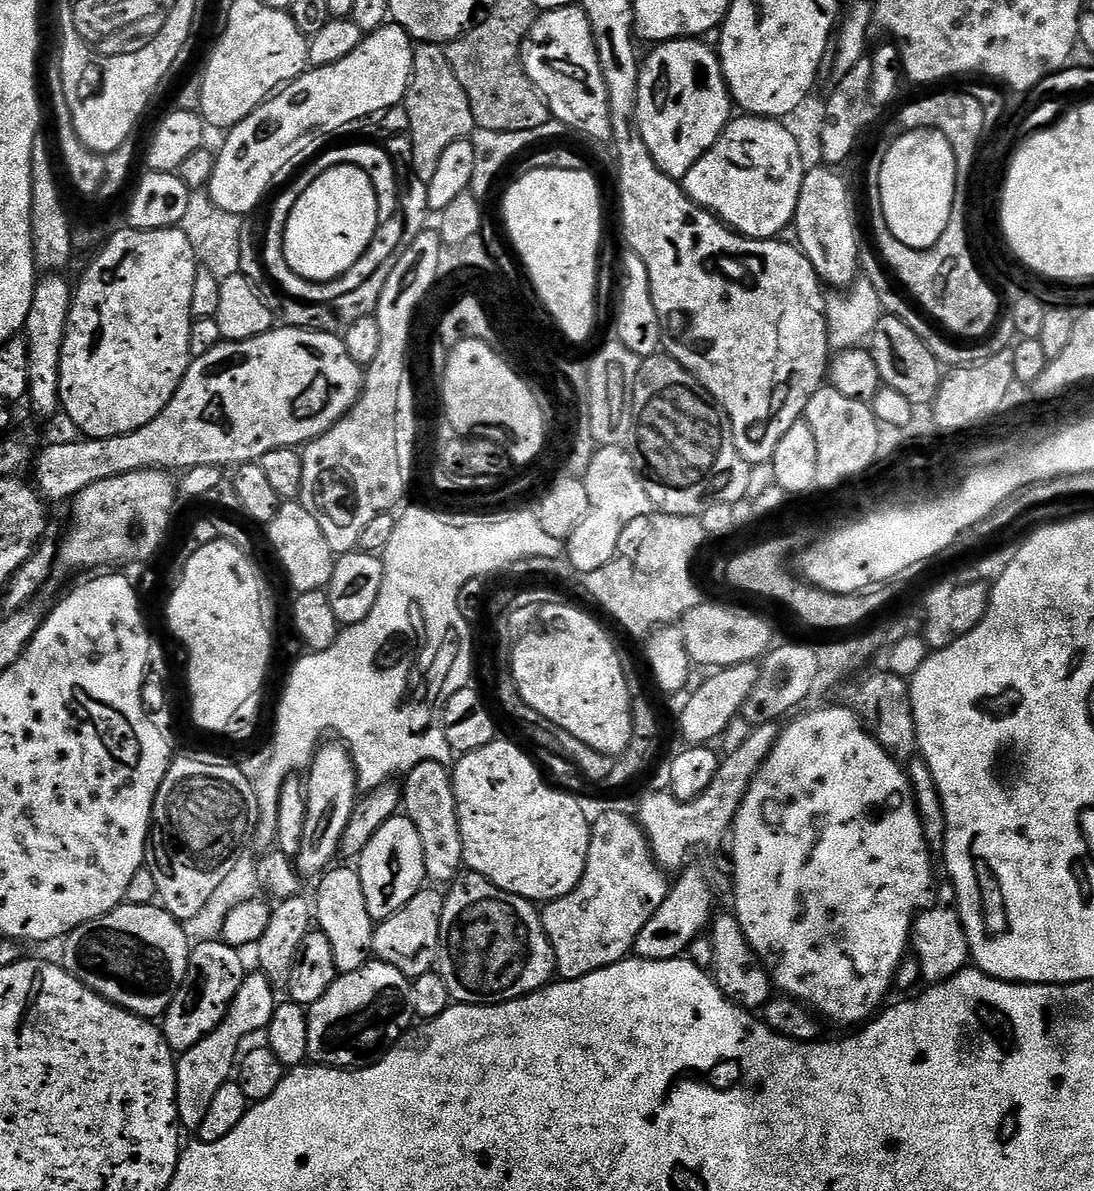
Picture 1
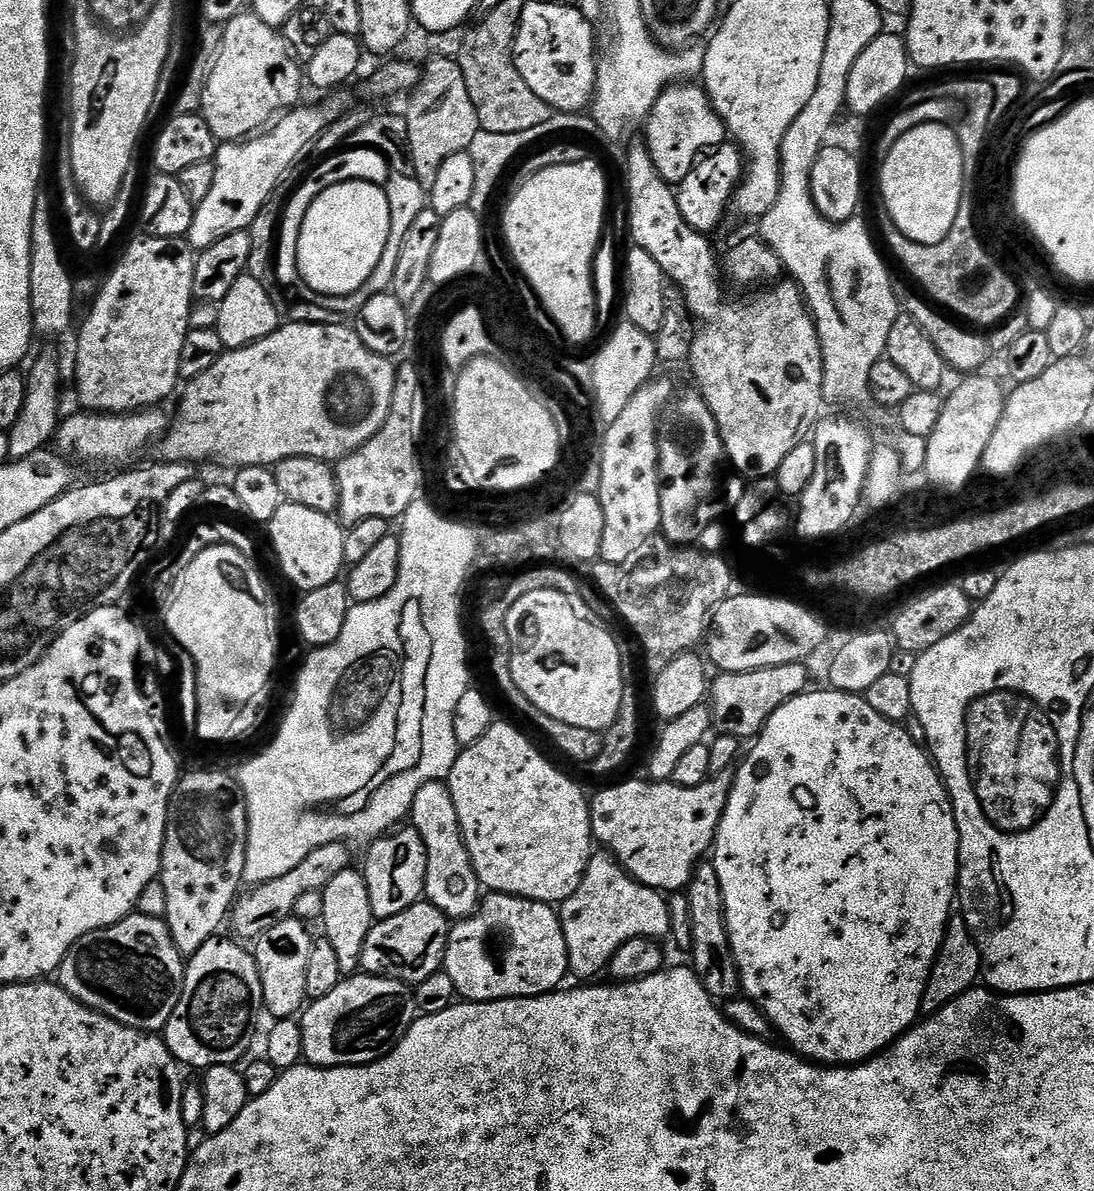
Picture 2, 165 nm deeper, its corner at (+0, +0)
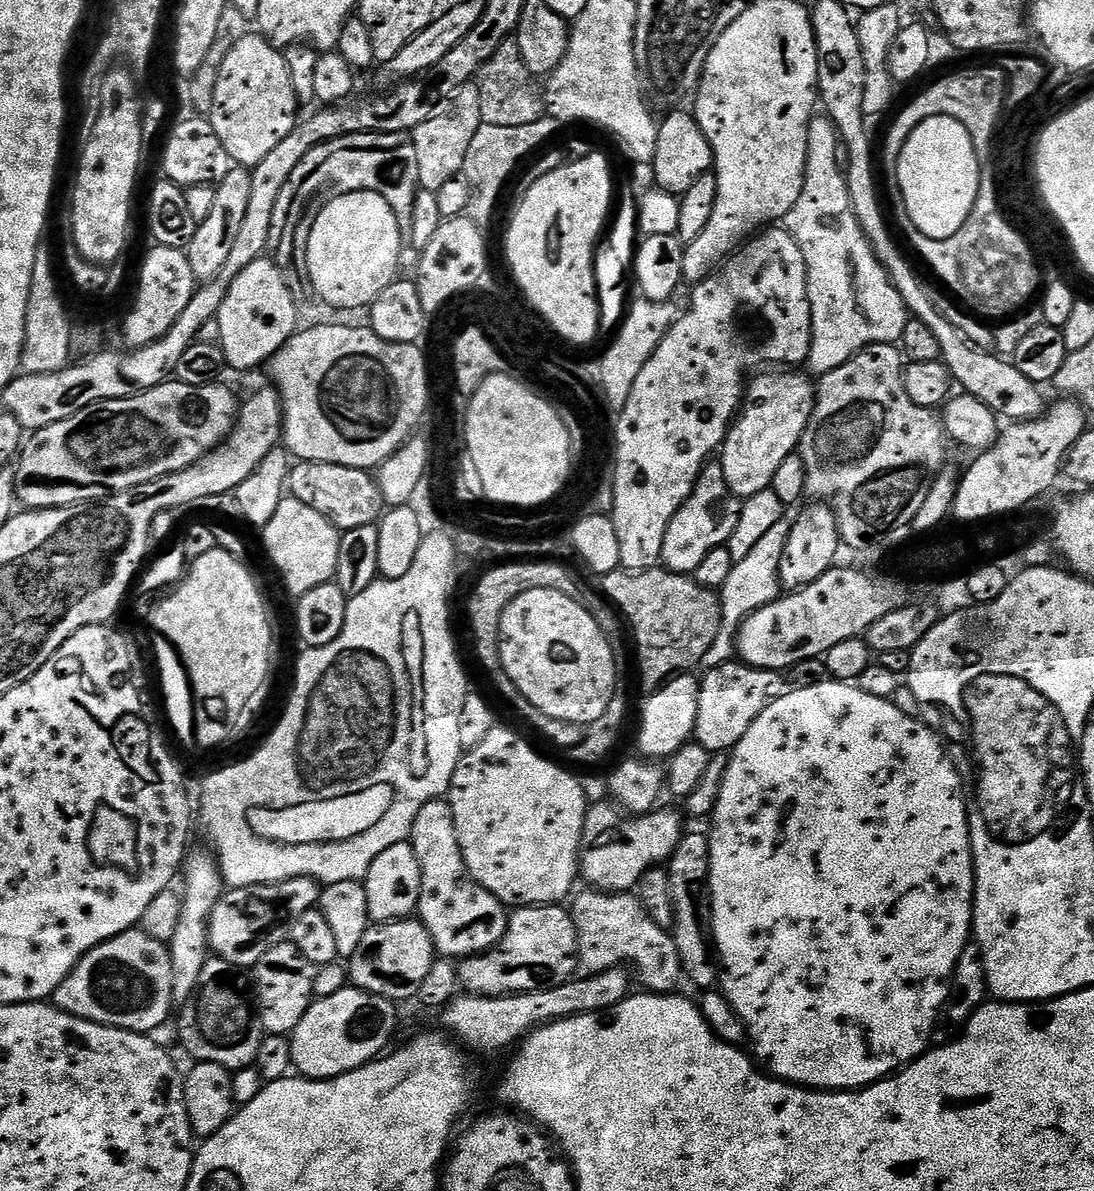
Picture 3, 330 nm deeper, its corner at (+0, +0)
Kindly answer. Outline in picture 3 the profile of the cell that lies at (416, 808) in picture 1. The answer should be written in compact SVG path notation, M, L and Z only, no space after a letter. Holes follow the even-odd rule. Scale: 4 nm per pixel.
M447 799L431 800L422 806L422 810L418 810L418 818L414 818L410 843L420 867L420 897L416 903L416 912L420 923L430 934L437 953L444 958L467 958L489 952L491 948L500 944L508 929L509 913L497 896L486 891L469 874L458 842L452 806Z

